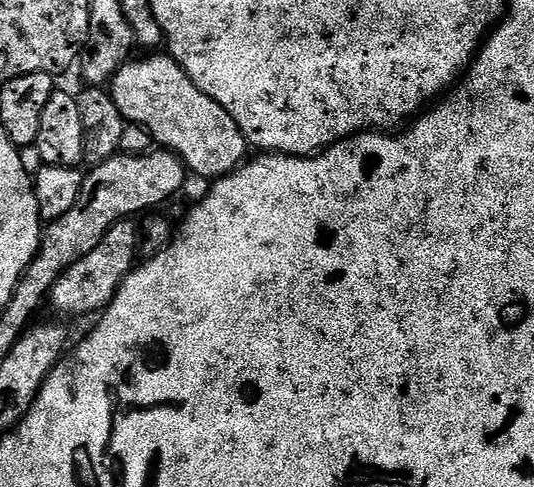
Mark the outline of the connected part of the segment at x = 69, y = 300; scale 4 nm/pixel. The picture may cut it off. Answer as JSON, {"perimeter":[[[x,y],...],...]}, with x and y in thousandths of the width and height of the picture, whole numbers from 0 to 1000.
{"perimeter":[[[238,452],[219,456],[208,472],[200,472],[199,483],[187,493],[187,501],[180,501],[180,509],[172,517],[165,517],[165,526],[157,526],[157,534],[142,534],[142,542],[135,542],[135,550],[127,550],[112,569],[101,577],[101,589],[94,593],[90,606],[92,626],[101,626],[116,645],[176,645],[199,634],[199,626],[217,608],[217,600],[225,591],[225,583],[236,569],[243,565],[245,554],[253,552],[255,507],[258,503],[258,468],[249,454]]]}

